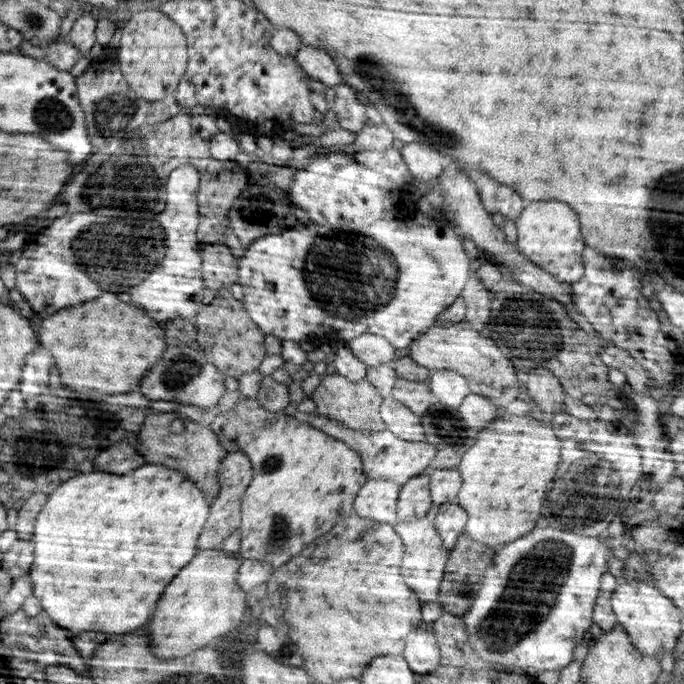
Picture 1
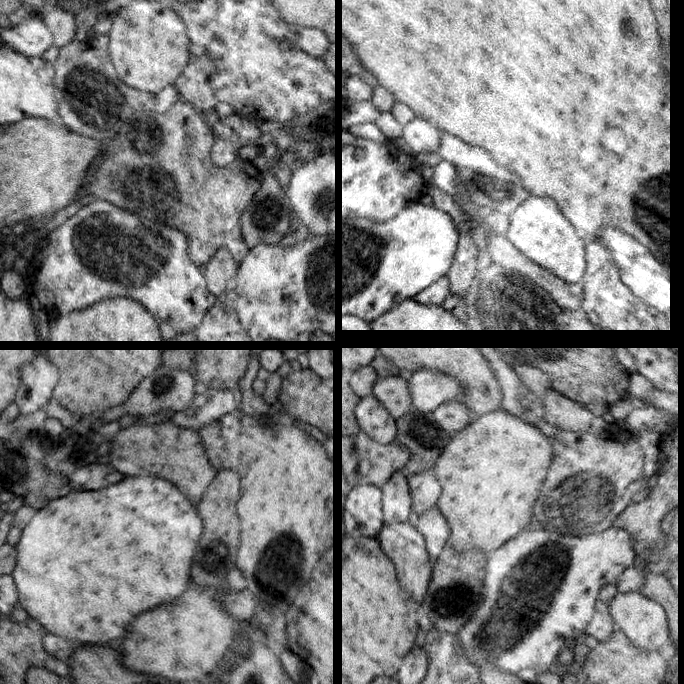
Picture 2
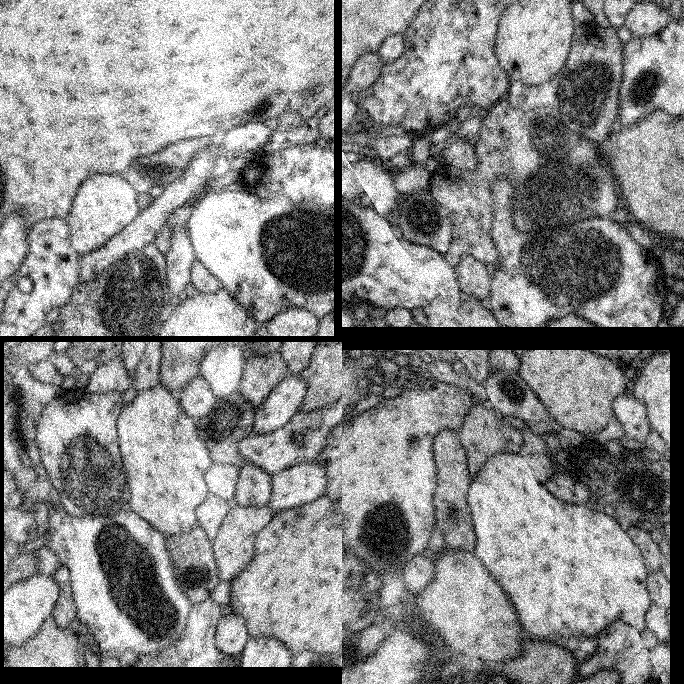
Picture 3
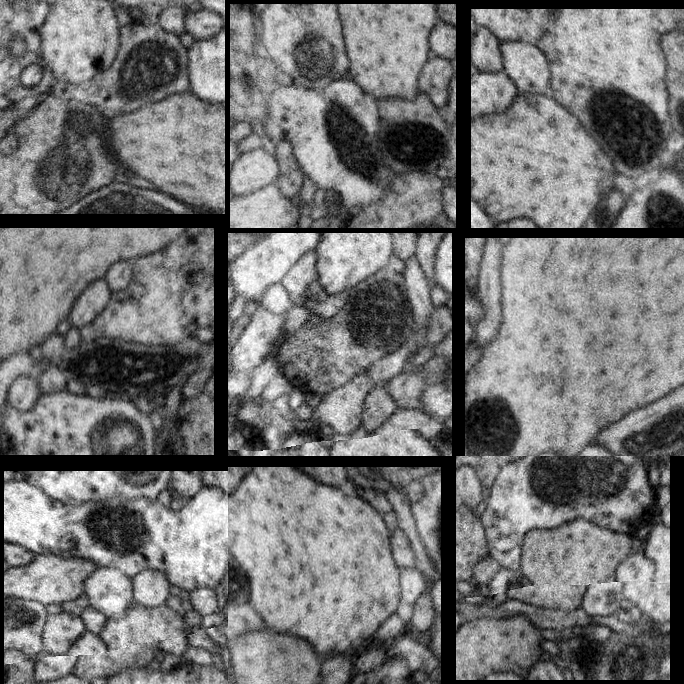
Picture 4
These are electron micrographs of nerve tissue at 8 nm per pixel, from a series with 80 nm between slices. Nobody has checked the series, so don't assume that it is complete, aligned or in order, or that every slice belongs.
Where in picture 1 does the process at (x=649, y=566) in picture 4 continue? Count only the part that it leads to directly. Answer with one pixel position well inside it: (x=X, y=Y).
(x=34, y=379)

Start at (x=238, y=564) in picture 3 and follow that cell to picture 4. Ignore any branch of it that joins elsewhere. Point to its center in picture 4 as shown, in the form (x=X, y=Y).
(x=487, y=92)

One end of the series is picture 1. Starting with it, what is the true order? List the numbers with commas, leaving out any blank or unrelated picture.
1, 3, 2, 4

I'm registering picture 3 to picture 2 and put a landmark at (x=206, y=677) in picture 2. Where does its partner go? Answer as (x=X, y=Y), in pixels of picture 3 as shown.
(x=460, y=656)

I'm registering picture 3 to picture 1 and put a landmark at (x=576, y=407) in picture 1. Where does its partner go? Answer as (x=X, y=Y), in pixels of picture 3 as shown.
(x=104, y=377)

